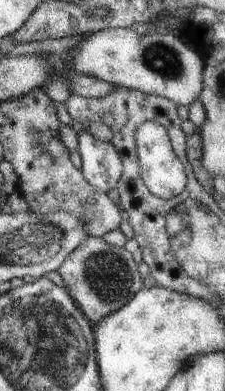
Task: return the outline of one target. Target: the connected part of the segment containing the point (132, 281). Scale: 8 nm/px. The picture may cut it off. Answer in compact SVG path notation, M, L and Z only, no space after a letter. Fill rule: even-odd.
M100 236L87 238L57 271L65 281L69 295L94 327L106 315L129 303L144 287L132 255L126 249L107 245Z

